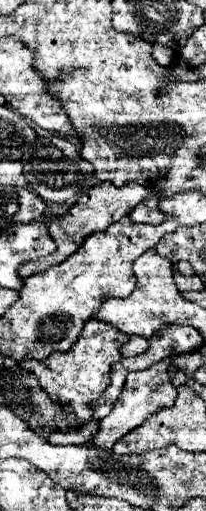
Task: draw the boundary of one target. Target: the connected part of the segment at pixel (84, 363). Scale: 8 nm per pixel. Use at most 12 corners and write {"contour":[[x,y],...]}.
{"contour":[[98,319],[66,353],[34,361],[52,399],[84,423],[128,335]]}

